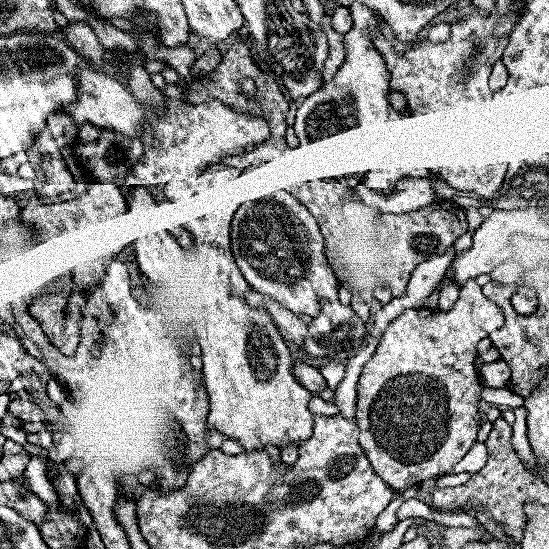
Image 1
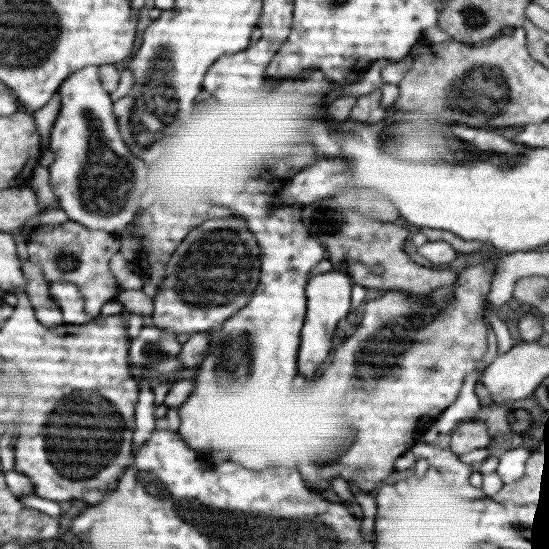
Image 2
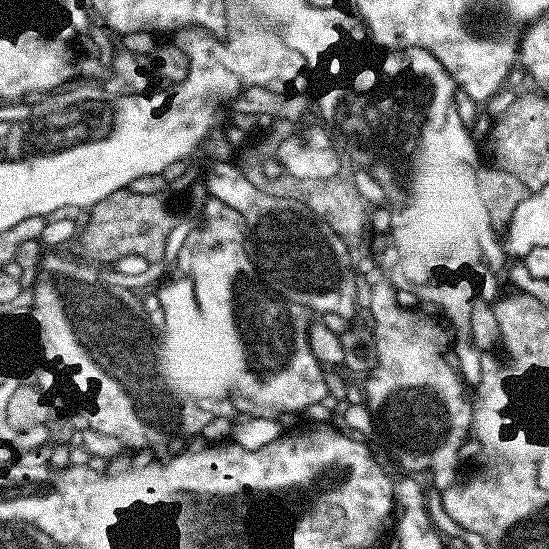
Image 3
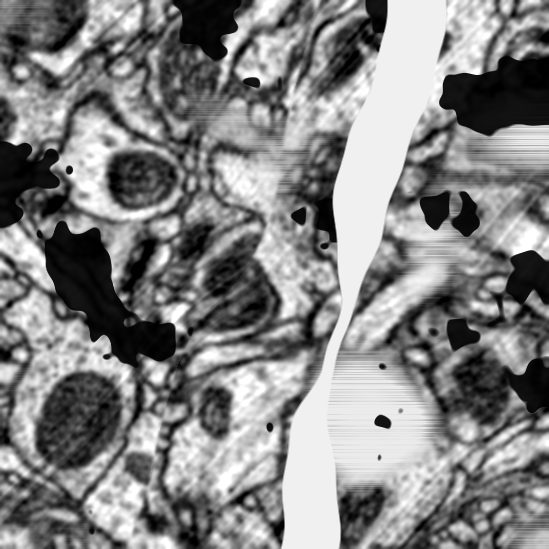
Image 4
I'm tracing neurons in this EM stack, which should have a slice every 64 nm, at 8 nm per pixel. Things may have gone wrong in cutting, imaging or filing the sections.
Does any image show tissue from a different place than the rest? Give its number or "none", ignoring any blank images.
none

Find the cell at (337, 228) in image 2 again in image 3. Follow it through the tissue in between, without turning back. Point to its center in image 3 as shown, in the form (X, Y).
(128, 224)

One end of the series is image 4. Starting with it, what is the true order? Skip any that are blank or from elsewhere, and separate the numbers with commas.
4, 1, 2, 3

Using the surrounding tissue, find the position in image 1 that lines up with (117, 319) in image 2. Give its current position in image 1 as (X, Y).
(378, 304)

